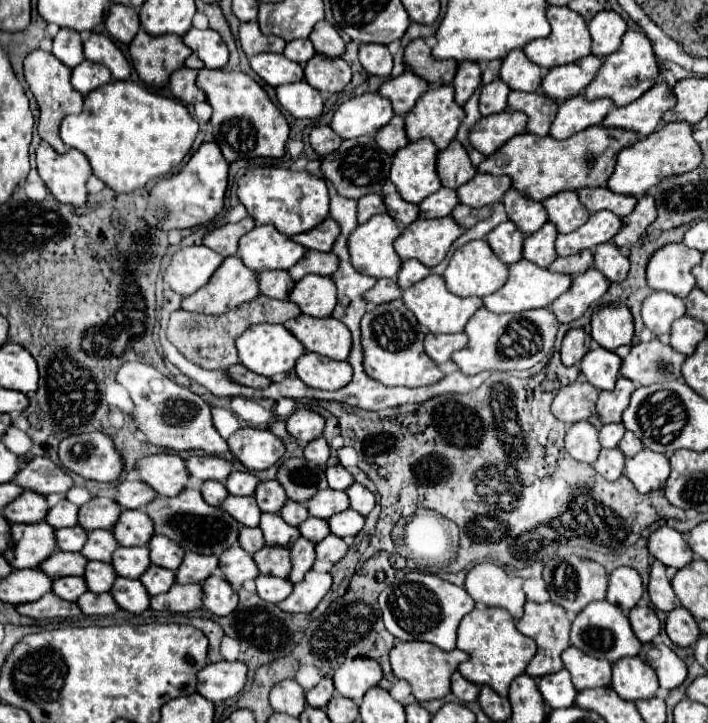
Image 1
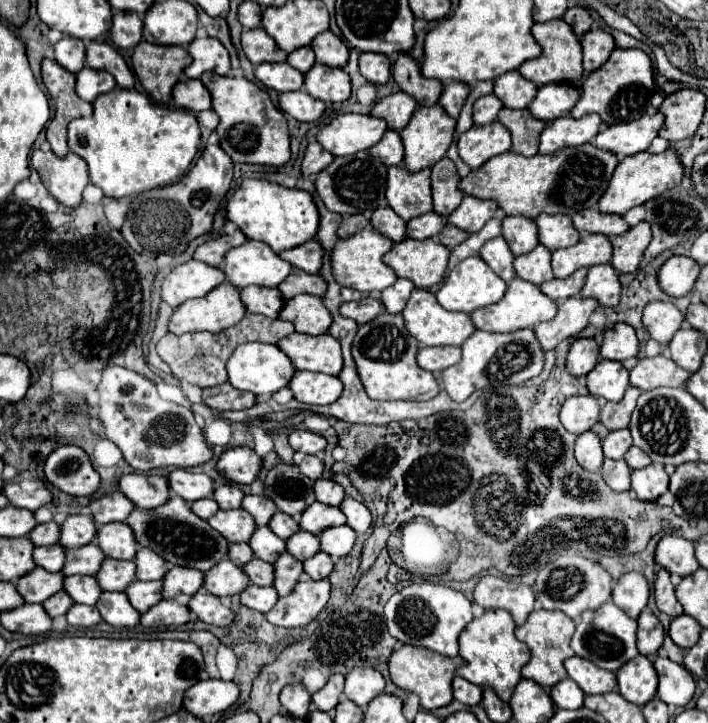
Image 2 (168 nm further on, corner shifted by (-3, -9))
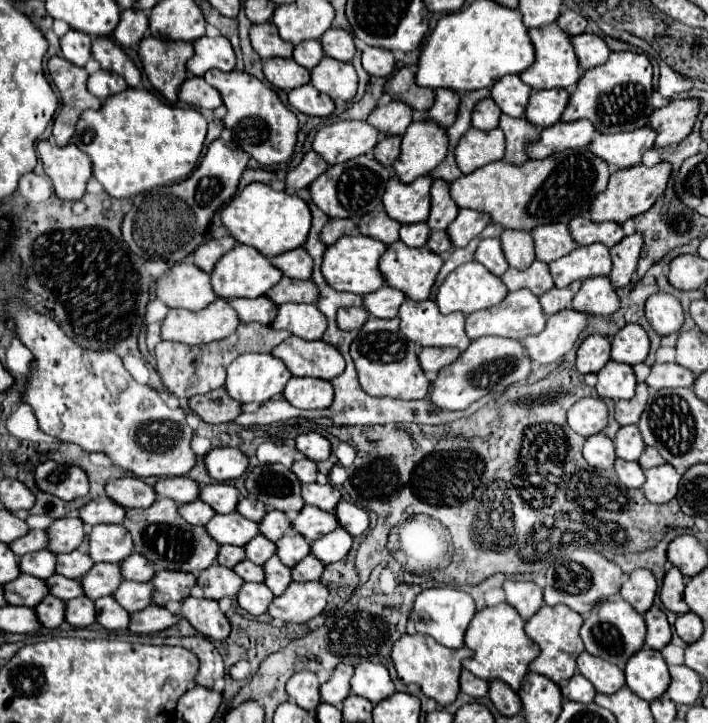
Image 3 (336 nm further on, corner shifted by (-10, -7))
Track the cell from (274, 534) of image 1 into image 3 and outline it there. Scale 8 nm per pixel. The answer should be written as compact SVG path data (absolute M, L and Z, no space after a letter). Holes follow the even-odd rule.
M256 535L252 541L248 541L246 545L246 557L258 565L266 563L272 555L276 555L276 543L268 541L268 537L264 535Z

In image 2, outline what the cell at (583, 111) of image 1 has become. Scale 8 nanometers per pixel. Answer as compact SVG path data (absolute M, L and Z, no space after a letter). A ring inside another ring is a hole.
M595 113L583 115L579 119L573 117L559 117L551 121L543 133L539 143L539 153L555 153L563 147L579 147L583 143L591 143L591 139L599 133L601 119Z

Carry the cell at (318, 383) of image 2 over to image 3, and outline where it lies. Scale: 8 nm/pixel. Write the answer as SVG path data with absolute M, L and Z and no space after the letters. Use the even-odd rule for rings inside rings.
M292 377L284 397L298 409L324 409L334 401L334 387L330 381L316 377Z

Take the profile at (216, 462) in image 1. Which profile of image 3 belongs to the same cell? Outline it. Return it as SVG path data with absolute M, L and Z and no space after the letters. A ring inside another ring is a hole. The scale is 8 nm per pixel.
M166 477L154 485L158 497L170 497L178 503L192 503L200 495L200 485L190 477Z

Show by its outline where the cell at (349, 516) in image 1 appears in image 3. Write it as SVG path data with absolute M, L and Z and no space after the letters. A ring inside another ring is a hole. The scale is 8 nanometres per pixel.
M336 529L336 531L324 535L322 539L314 541L312 553L324 563L334 563L348 555L352 541L354 541L354 537L350 533L346 533L346 529Z

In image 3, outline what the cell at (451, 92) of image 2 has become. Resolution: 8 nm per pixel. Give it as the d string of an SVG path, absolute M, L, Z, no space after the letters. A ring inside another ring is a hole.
M436 89L436 101L426 113L426 119L438 121L444 127L454 125L458 117L458 105L460 105L460 95L454 93L452 89Z

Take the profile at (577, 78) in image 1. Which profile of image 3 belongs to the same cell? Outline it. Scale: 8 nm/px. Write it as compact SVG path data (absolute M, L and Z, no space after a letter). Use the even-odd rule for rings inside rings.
M566 89L534 91L526 105L526 119L538 127L550 127L560 121L568 101L570 93Z

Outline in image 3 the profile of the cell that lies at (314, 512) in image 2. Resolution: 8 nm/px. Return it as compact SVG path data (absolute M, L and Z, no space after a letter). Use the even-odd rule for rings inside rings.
M304 505L304 509L292 521L292 527L312 543L312 541L324 537L326 533L338 529L340 521L334 513L326 513L312 505Z

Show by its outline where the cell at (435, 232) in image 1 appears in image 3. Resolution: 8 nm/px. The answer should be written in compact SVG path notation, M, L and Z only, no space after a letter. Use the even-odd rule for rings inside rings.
M398 241L398 243L390 245L386 249L386 253L382 255L380 271L390 287L404 291L404 295L414 301L424 301L432 293L432 287L434 287L434 281L436 281L436 275L438 275L442 263L444 263L444 259L438 253L432 253L428 247L408 247L402 241Z

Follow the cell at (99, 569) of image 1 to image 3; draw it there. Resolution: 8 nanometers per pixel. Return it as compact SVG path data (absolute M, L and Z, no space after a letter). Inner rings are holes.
M52 575L52 577L48 577L46 583L50 585L50 595L60 597L64 601L70 601L74 597L86 597L78 579L68 579L68 577Z

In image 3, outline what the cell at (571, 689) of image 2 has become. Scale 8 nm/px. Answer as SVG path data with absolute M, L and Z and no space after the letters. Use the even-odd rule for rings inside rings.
M576 673L572 679L568 679L562 685L562 695L568 701L592 703L594 701L594 695L596 695L596 689L594 689L594 685L586 677L582 677L580 673Z

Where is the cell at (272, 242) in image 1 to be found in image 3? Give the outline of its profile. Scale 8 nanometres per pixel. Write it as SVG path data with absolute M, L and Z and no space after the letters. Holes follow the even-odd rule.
M238 243L234 249L230 249L214 267L212 271L212 285L218 297L232 299L232 297L260 297L266 295L280 279L282 271L270 263L268 257L264 257L258 249L252 249L250 245Z

